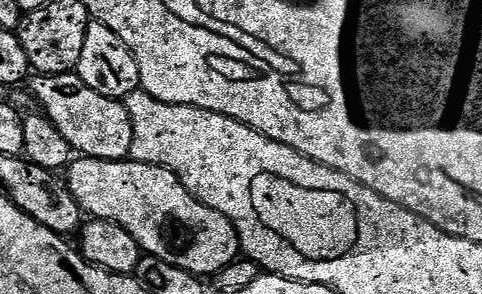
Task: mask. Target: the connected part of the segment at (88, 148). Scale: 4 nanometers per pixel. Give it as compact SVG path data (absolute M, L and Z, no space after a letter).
M76 71L64 72L58 76L34 75L33 92L41 102L40 111L49 117L59 130L62 141L69 144L81 156L90 156L96 160L124 160L133 150L133 123L131 114L126 110L124 103L119 100L112 100L96 90L91 90L83 78L77 76Z

